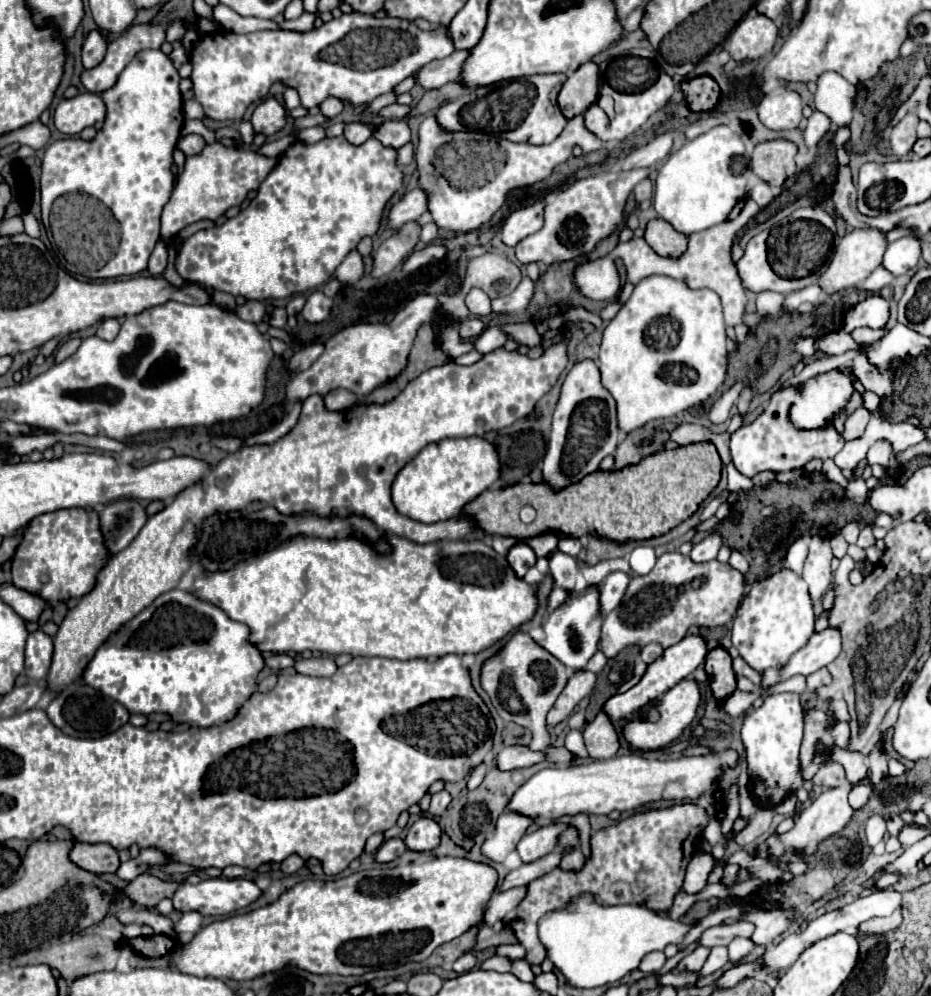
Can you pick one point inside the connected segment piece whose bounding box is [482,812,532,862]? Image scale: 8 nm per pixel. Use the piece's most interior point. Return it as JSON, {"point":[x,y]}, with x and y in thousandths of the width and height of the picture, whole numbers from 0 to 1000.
{"point":[547,832]}

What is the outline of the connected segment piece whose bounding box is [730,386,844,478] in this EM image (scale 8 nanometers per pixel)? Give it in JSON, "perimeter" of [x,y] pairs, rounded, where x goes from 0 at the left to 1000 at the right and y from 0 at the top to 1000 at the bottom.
{"perimeter":[[[849,388],[838,394],[831,394],[827,400],[827,406],[812,422],[803,428],[793,430],[786,436],[784,456],[786,456],[788,468],[795,476],[808,480],[812,474],[818,474],[818,472],[844,474],[844,472],[857,470],[857,466],[864,468],[866,464],[870,464],[874,460],[881,460],[881,462],[896,460],[904,452],[907,440],[896,430],[883,430],[881,434],[861,434],[859,442],[857,442],[855,430],[851,430],[851,426],[846,426],[846,410],[851,408],[851,402],[855,402],[855,390],[857,388]]]}

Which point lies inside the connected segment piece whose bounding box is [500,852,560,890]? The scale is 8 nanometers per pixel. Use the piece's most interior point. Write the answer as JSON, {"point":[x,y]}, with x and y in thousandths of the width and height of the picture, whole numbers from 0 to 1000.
{"point":[565,877]}

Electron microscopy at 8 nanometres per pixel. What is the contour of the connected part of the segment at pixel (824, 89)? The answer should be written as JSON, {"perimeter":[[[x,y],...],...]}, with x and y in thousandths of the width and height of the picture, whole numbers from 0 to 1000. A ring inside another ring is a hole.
{"perimeter":[[[898,72],[881,74],[876,84],[879,84],[879,90],[874,94],[874,108],[892,118],[894,131],[913,127],[919,86],[911,84],[911,80],[907,80]]]}

